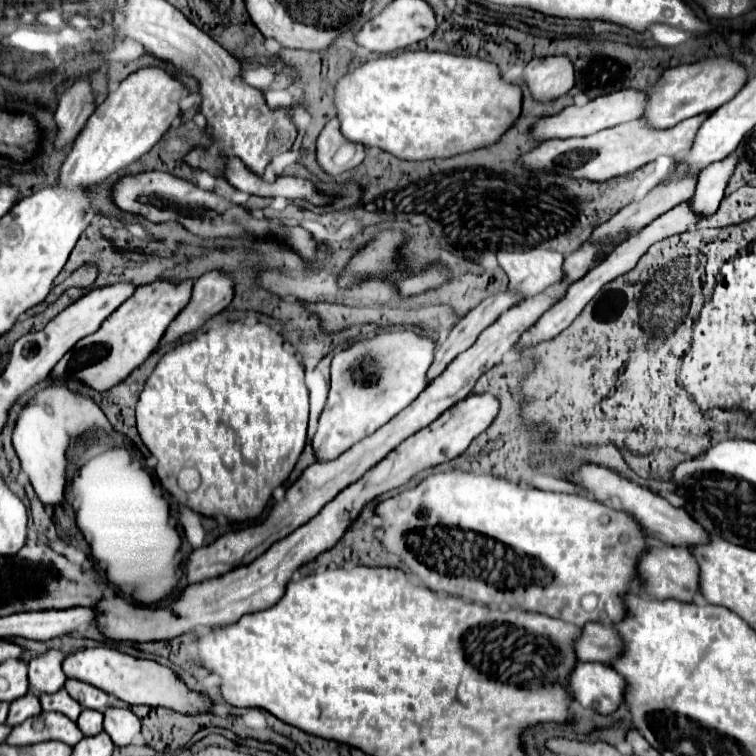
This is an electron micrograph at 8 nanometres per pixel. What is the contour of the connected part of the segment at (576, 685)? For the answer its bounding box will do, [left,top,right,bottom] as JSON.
[566,661,624,715]

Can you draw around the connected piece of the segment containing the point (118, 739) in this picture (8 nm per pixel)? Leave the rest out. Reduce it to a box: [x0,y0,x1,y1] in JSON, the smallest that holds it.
[104,707,140,747]

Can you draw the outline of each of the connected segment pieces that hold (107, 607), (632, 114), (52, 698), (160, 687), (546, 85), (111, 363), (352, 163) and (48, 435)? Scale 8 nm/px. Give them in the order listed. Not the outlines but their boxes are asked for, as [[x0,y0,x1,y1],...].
[[96,393,500,641],[530,89,646,139],[40,689,82,721],[62,647,212,713],[522,57,574,101],[52,279,194,391],[316,119,366,177],[12,381,112,505]]

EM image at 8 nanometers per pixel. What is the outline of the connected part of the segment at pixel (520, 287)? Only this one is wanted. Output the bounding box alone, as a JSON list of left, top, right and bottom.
[498,247,564,305]

